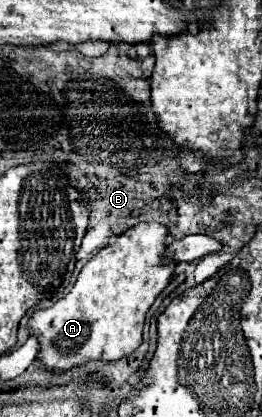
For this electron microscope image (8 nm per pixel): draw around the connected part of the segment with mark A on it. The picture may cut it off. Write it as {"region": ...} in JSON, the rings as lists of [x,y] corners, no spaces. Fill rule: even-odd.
{"region":[[[157,221],[137,223],[135,227],[123,231],[113,245],[107,245],[93,259],[89,259],[89,263],[81,269],[73,289],[63,299],[59,299],[49,309],[33,311],[29,319],[29,331],[31,335],[39,337],[39,357],[47,369],[69,369],[73,365],[83,365],[89,359],[117,361],[141,345],[145,315],[155,297],[171,283],[177,265],[175,261],[165,261],[163,253],[167,247],[167,235],[167,227]]]}

